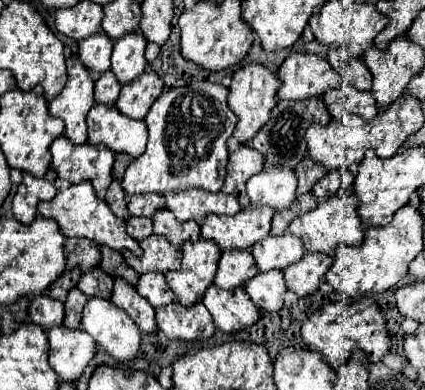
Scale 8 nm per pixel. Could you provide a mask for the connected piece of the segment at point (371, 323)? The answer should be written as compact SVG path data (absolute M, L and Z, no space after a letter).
M369 297L353 303L335 301L335 303L323 305L317 313L313 313L303 323L301 335L305 345L313 351L319 351L333 369L341 367L349 359L353 347L363 349L373 361L381 361L383 355L389 351L389 331L385 325L385 317L379 305Z

